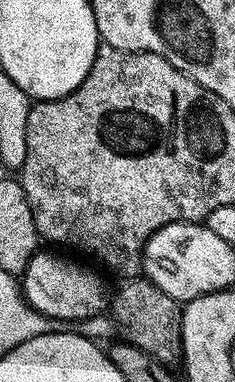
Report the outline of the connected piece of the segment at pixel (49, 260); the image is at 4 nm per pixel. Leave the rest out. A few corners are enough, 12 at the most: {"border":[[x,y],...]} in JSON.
{"border":[[37,251],[24,299],[51,320],[85,320],[110,291],[96,272]]}

